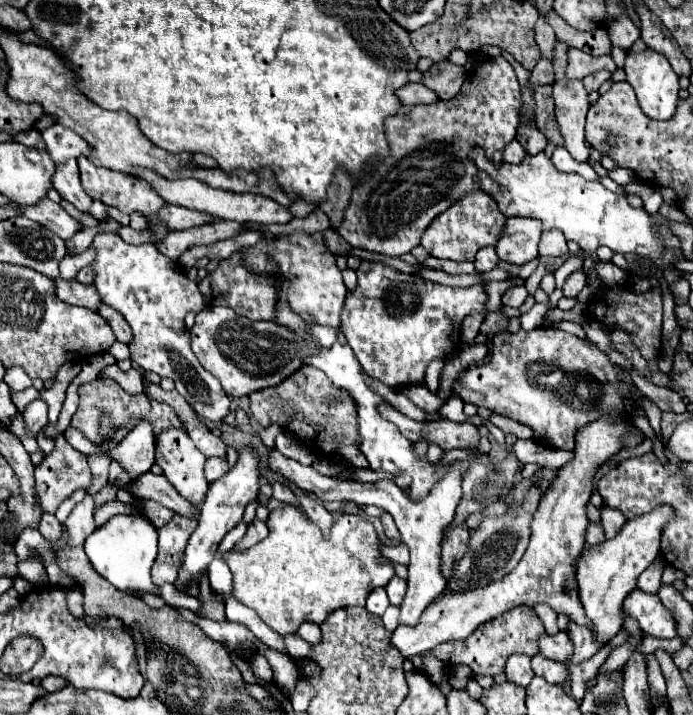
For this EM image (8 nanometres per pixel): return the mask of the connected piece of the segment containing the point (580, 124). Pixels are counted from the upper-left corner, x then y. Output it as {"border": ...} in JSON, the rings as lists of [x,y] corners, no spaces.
{"border":[[[562,79],[554,85],[552,93],[556,101],[556,123],[564,137],[564,147],[574,161],[588,161],[588,145],[584,141],[584,121],[588,113],[588,93],[582,89],[582,81]]]}

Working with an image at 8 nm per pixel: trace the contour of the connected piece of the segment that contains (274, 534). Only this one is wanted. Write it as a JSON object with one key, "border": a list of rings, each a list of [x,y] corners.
{"border":[[[288,505],[270,511],[266,525],[270,533],[264,541],[240,553],[226,551],[222,559],[232,571],[232,597],[238,599],[242,605],[254,609],[256,615],[282,637],[296,633],[304,621],[322,625],[334,609],[352,605],[362,607],[370,591],[374,591],[376,587],[384,587],[394,577],[394,569],[390,563],[378,563],[380,541],[376,537],[374,525],[358,519],[356,515],[340,515],[332,527],[330,539],[324,539],[320,529],[312,521],[306,521],[298,509]]]}

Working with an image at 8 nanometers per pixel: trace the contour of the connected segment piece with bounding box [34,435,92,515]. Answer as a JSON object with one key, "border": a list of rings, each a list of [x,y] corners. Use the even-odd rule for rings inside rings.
{"border":[[[58,435],[54,443],[54,453],[44,457],[34,473],[40,505],[52,515],[66,497],[76,489],[88,489],[92,481],[86,457],[76,449],[70,449],[70,445],[62,441],[62,435]]]}

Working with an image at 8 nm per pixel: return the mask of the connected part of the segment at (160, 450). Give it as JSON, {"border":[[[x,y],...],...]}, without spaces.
{"border":[[[164,429],[160,435],[156,435],[156,465],[162,469],[162,475],[174,485],[174,489],[192,505],[200,505],[208,489],[208,481],[204,477],[204,463],[206,457],[202,457],[202,453],[192,445],[186,431]]]}

